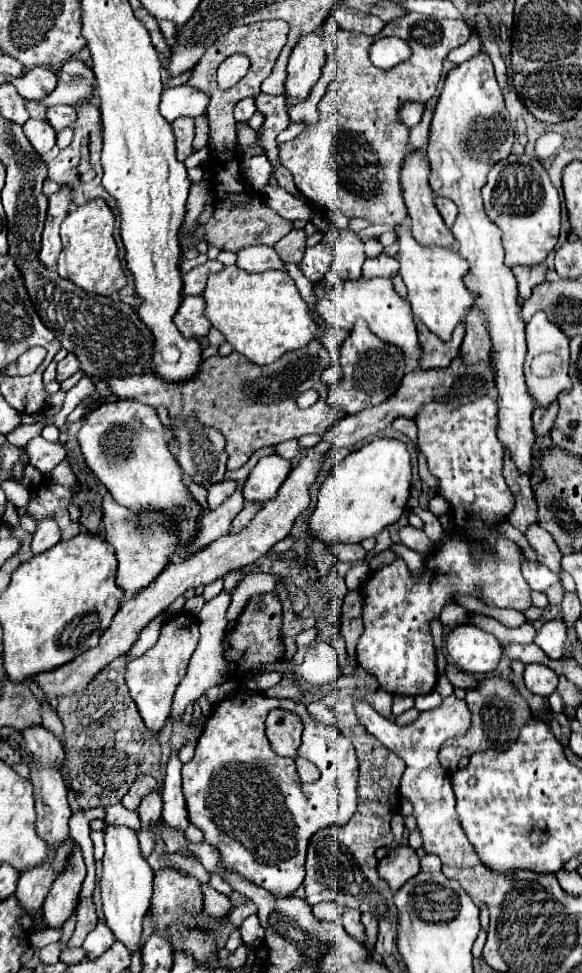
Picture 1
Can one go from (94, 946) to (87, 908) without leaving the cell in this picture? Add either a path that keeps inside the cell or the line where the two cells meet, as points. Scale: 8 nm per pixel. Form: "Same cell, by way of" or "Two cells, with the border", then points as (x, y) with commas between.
Two cells, with the border (86, 939), (88, 933), (91, 933), (96, 928), (96, 925), (99, 923), (99, 921)

